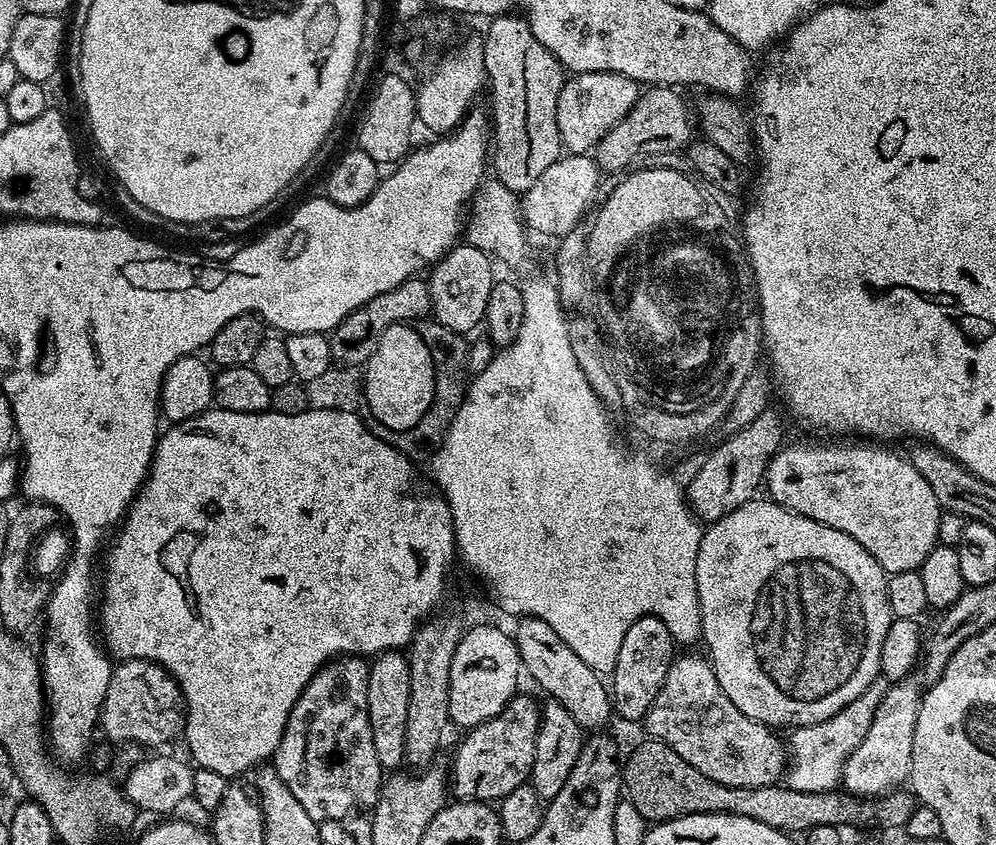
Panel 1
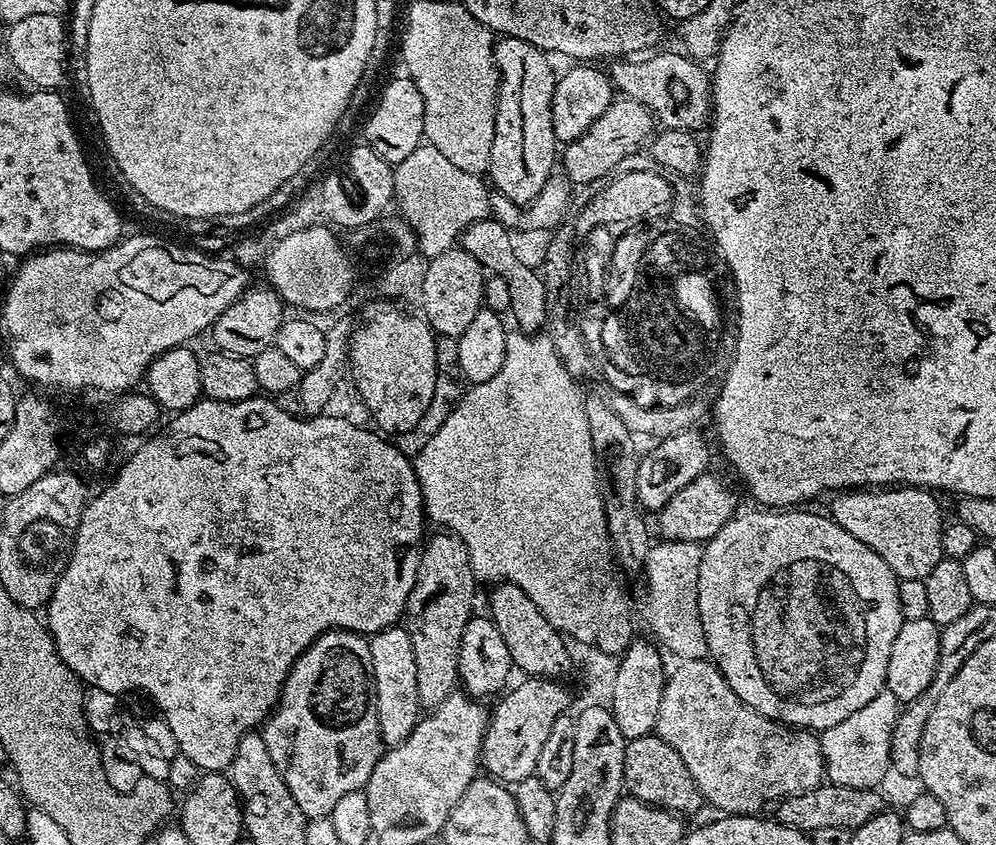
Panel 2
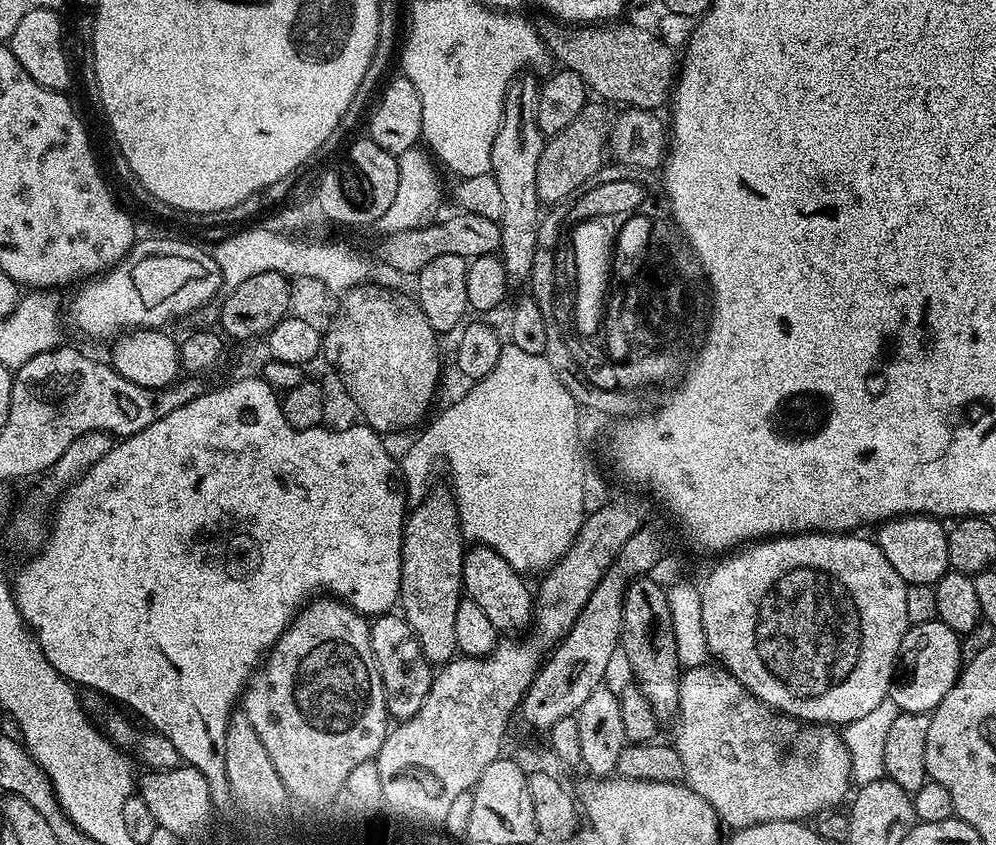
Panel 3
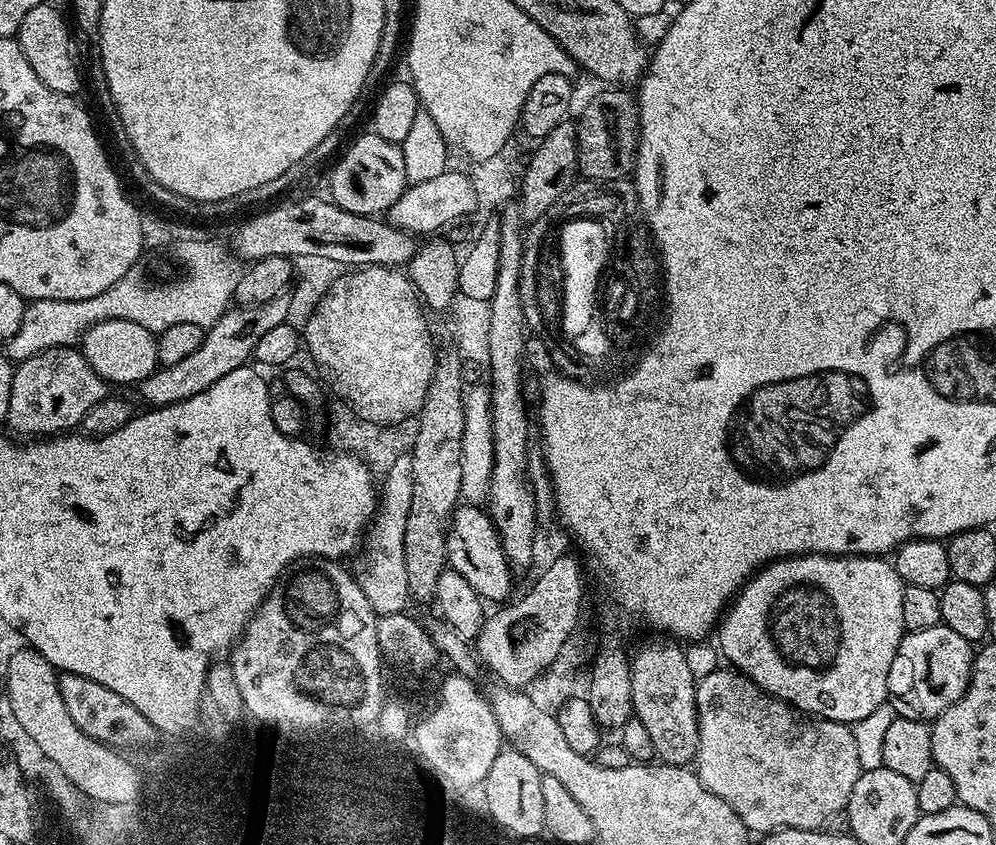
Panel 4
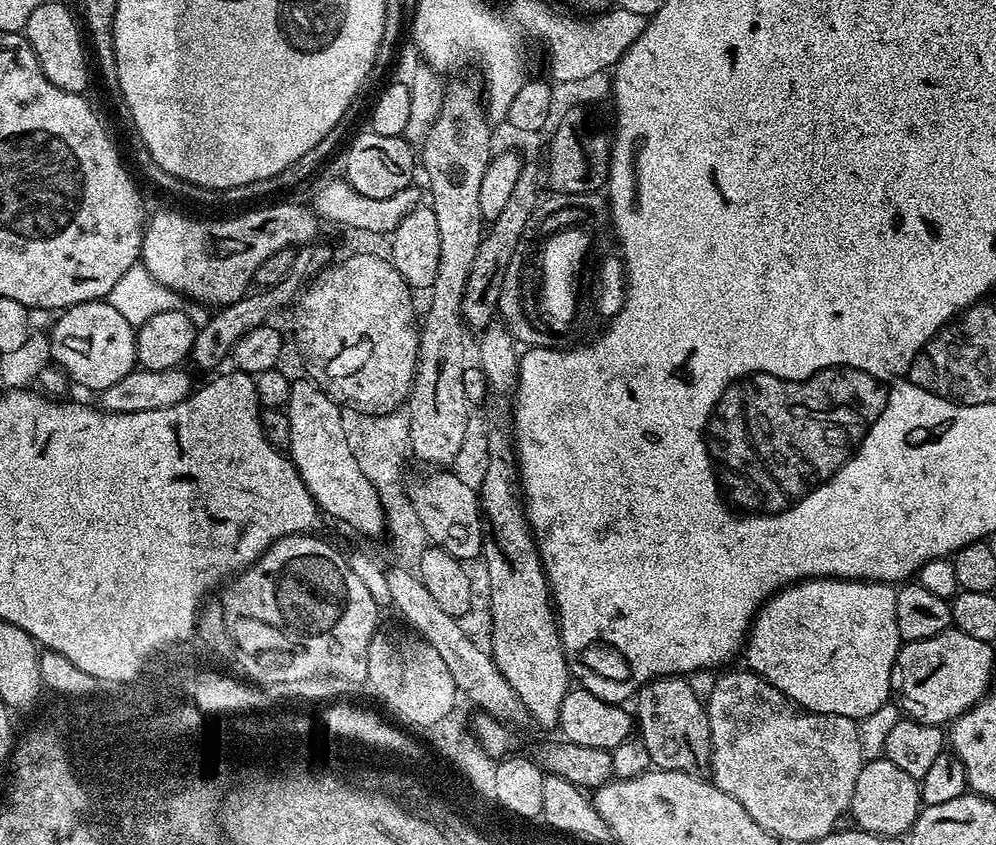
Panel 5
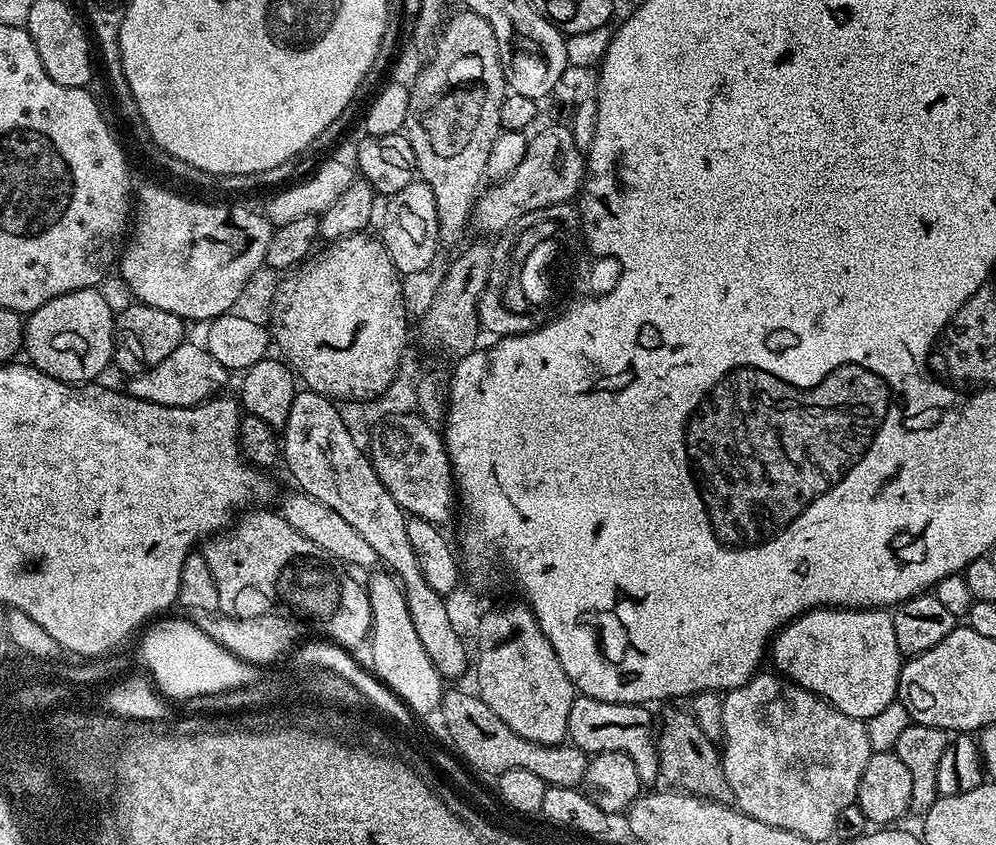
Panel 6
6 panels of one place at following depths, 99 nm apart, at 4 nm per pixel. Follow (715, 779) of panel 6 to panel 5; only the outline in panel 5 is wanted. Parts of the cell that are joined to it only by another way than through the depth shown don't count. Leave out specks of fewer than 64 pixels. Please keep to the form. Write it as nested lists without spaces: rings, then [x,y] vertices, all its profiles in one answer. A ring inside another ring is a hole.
[[[660,677],[644,684],[637,693],[634,716],[638,736],[649,751],[657,770],[681,771],[696,777],[709,773],[712,760],[712,731],[705,703],[695,697],[683,677]]]

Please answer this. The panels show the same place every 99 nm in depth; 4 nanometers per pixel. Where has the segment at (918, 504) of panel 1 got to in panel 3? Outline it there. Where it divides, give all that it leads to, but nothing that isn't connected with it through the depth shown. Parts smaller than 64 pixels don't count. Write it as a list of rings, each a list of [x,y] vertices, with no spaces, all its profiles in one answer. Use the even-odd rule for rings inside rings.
[[[897,516],[894,520],[886,520],[875,529],[876,545],[886,554],[886,562],[898,570],[905,584],[935,585],[948,573],[948,555],[946,554],[945,525],[935,516]]]

